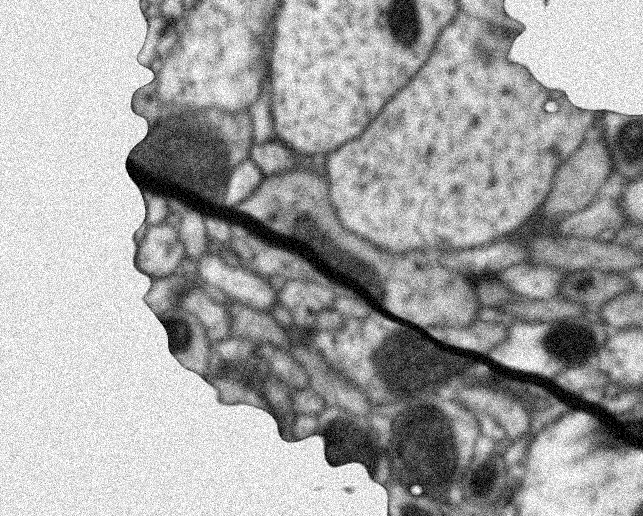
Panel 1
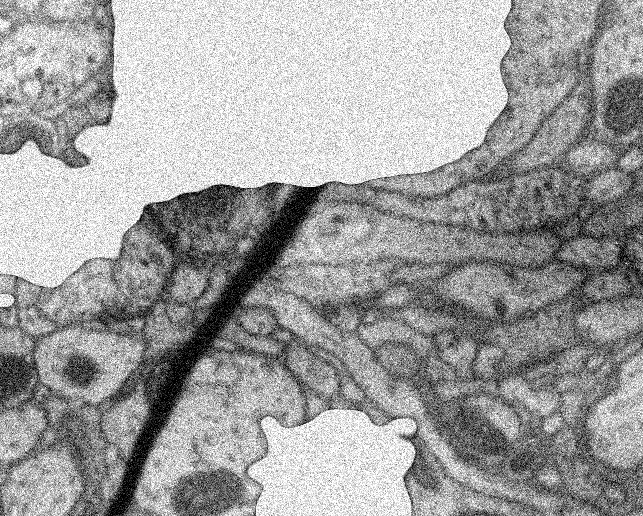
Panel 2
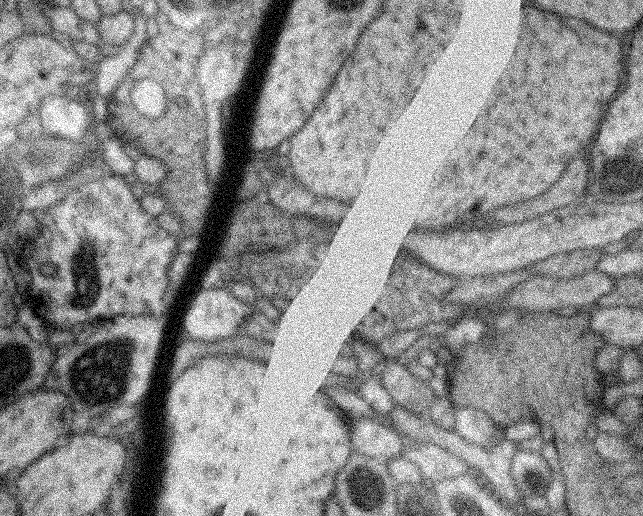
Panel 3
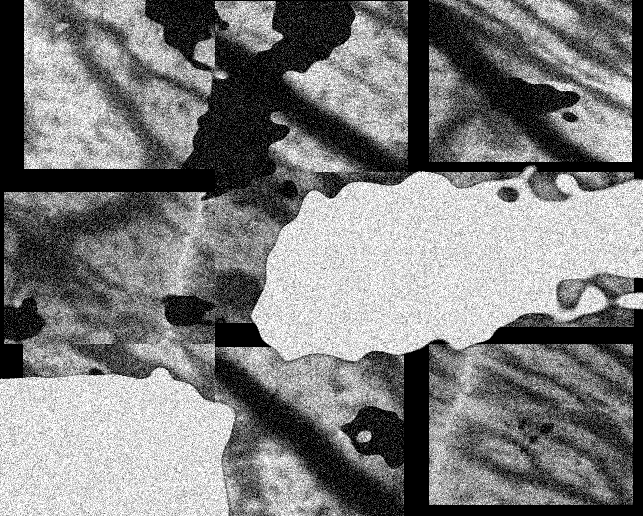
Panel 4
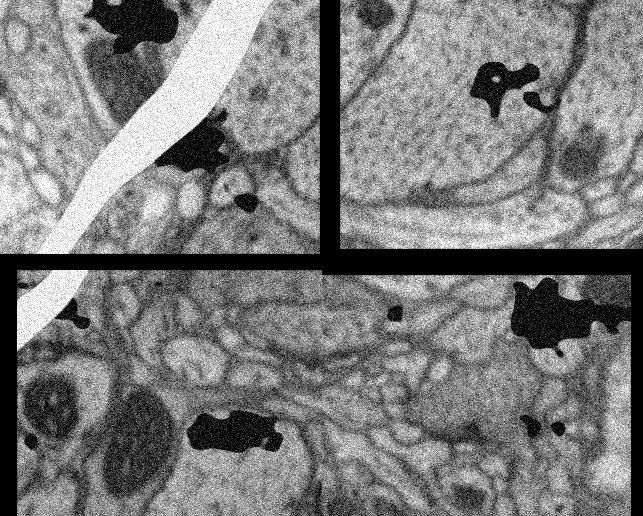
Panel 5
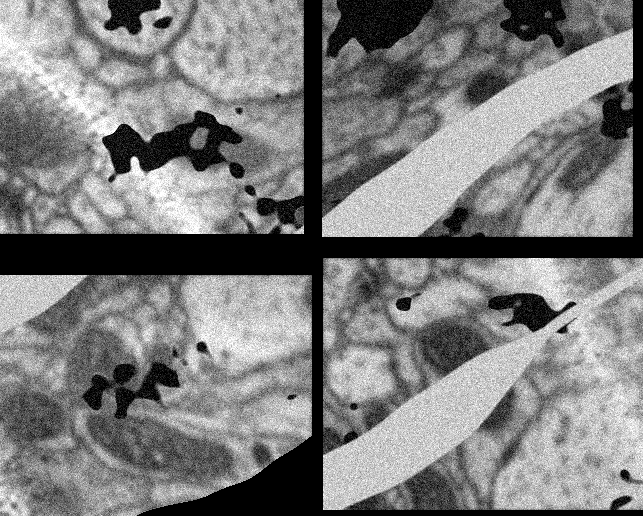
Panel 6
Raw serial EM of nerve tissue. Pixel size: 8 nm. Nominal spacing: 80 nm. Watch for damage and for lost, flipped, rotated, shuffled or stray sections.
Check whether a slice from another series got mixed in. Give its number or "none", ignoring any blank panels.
4

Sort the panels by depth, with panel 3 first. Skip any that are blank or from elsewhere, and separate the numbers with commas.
3, 5, 2, 6, 1

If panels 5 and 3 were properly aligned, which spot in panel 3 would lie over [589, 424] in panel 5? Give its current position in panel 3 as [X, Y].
[634, 394]

